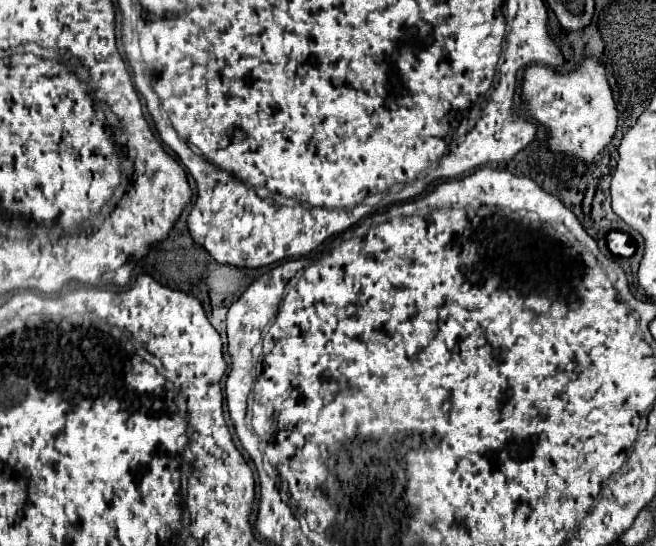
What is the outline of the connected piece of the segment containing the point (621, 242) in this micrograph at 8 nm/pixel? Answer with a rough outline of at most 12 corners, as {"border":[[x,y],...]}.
{"border":[[624,232],[606,236],[608,248],[614,256],[630,258],[634,244]]}

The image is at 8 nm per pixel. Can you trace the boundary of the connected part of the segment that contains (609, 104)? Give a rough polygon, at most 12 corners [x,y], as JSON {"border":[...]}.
{"border":[[528,66],[521,100],[550,148],[584,162],[616,132],[604,66]]}

